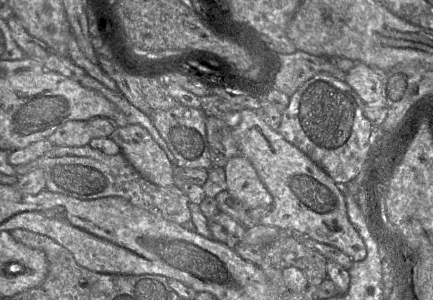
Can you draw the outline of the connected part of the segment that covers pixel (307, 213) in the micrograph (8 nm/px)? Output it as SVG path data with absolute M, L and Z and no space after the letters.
M243 110L240 123L232 128L232 135L241 155L252 163L274 202L272 211L259 220L258 224L254 224L249 210L228 190L224 190L215 197L221 212L234 218L246 229L255 225L264 225L278 227L282 233L300 232L316 241L340 249L353 261L365 259L367 248L348 218L342 187L336 184L323 169L288 142L281 133L271 128L255 110Z

